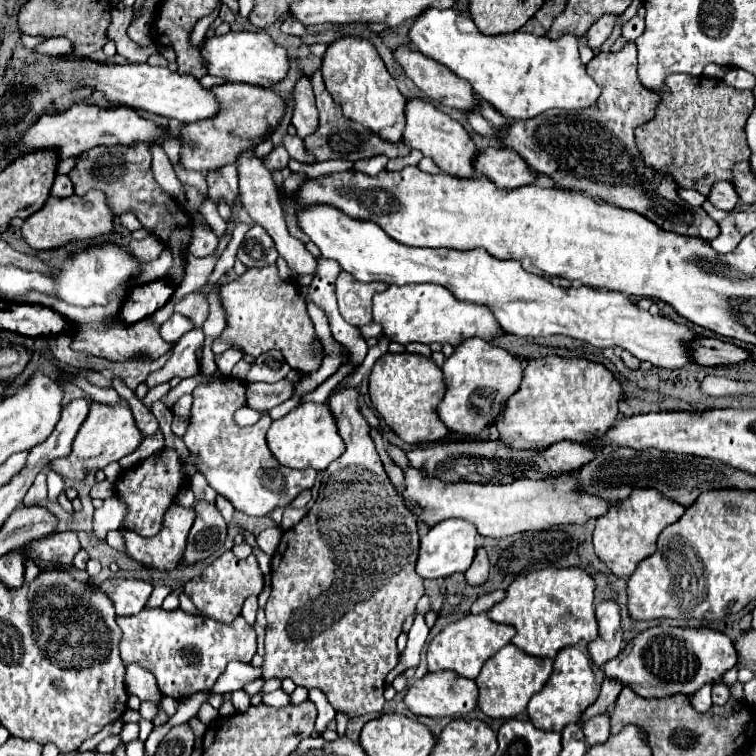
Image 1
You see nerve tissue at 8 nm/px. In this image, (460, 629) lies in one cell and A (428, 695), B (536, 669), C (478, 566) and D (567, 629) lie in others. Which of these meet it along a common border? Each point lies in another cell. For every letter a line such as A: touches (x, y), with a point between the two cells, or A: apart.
A: touches (453, 672)
B: touches (489, 658)
C: apart
D: touches (502, 623)

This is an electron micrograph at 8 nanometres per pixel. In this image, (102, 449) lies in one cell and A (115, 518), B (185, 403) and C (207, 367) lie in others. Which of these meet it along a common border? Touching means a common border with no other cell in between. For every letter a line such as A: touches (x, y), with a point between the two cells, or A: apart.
A: apart
B: apart
C: apart

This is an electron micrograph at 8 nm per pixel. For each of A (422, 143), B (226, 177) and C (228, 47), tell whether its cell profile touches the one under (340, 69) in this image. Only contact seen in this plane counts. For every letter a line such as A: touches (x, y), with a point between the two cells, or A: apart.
A: touches (405, 120)
B: apart
C: apart

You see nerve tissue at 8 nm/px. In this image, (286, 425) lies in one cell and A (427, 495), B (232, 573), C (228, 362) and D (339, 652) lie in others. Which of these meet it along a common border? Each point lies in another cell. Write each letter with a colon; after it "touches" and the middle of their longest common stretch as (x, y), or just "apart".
A: apart
B: apart
C: apart
D: touches (339, 436)

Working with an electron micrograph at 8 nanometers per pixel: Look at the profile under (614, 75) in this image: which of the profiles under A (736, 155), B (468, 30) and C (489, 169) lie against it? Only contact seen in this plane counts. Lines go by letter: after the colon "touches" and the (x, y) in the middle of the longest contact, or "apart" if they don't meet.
A: touches (637, 147)
B: touches (569, 109)
C: touches (519, 156)

